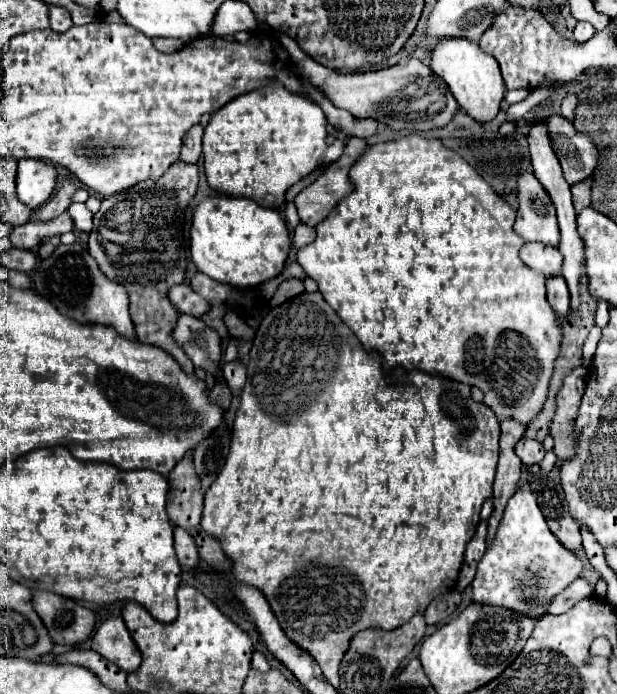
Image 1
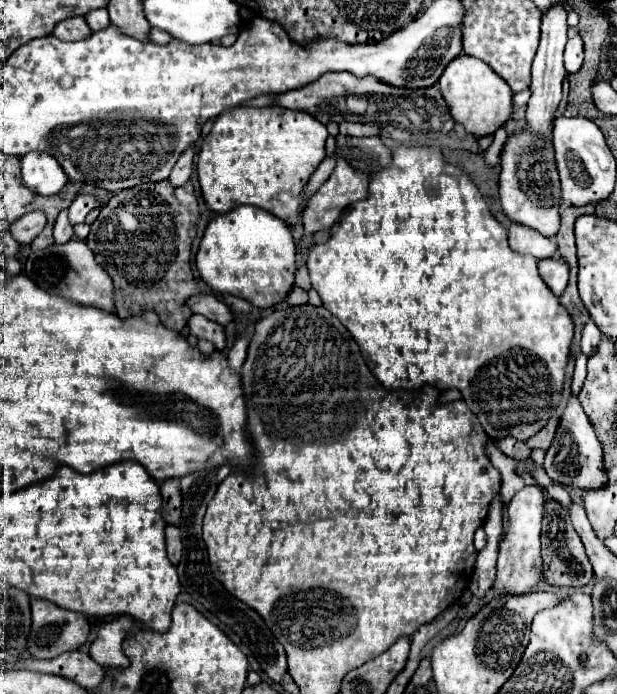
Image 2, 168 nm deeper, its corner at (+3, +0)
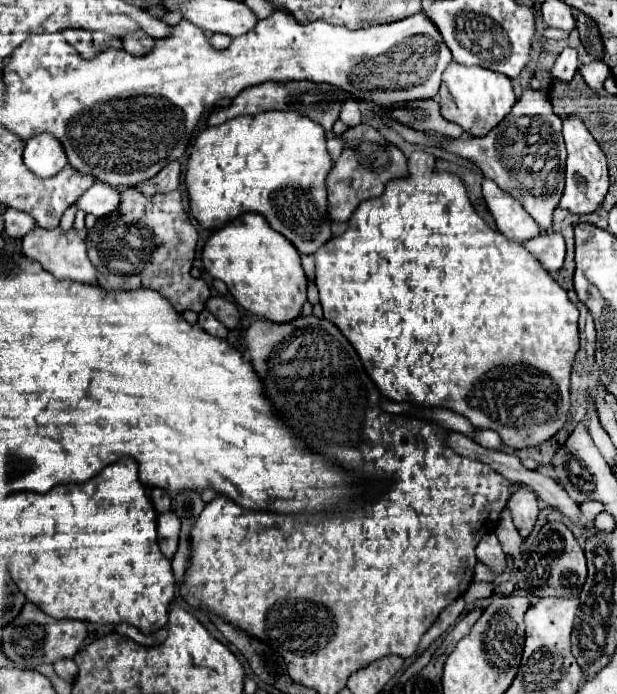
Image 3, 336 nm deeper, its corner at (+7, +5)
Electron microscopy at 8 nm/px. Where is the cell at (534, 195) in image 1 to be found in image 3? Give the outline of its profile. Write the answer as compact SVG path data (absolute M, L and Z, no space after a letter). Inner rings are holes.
M527 87L511 113L491 129L491 133L485 137L451 139L443 149L477 163L483 175L493 179L507 195L519 201L541 229L551 227L553 209L563 195L567 153L561 135L561 119L553 113L545 91L533 91Z

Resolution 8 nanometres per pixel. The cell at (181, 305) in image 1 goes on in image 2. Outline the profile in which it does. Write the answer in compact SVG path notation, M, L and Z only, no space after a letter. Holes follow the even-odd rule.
M211 294L193 296L189 300L189 308L193 308L195 314L203 314L205 318L209 318L213 322L219 322L221 326L227 326L233 320L229 308L223 302L219 302L215 296L211 296Z

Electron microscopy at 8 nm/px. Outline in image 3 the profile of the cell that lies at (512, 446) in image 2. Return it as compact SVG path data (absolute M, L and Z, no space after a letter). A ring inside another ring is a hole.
M477 429L475 441L483 447L489 447L489 449L501 449L503 447L503 441L499 439L499 435L495 431L489 431L489 429Z

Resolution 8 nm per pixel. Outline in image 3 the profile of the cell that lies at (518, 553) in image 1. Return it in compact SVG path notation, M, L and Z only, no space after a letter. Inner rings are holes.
M521 487L519 491L515 491L511 495L507 507L511 511L511 517L513 517L517 531L521 535L531 535L531 531L535 529L537 519L539 519L539 499L537 499L537 495L531 489Z

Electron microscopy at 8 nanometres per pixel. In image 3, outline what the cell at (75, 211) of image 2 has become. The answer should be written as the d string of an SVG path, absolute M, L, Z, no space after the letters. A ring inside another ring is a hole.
M95 181L93 187L89 187L77 201L75 207L85 211L85 213L93 213L95 217L99 215L109 215L113 211L117 211L119 205L119 189L105 185L101 181Z

